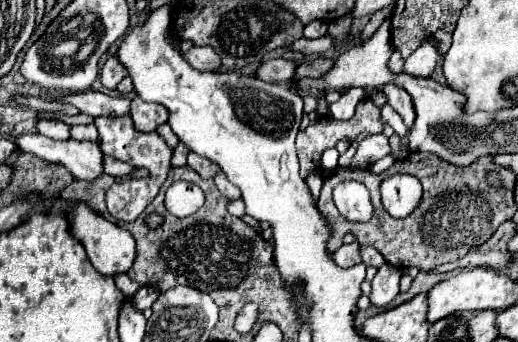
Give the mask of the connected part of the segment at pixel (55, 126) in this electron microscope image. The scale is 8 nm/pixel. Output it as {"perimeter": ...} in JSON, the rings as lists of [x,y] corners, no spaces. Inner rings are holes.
{"perimeter":[[[40,120],[38,132],[42,132],[42,136],[50,136],[54,140],[70,139],[70,126],[62,120]]]}

